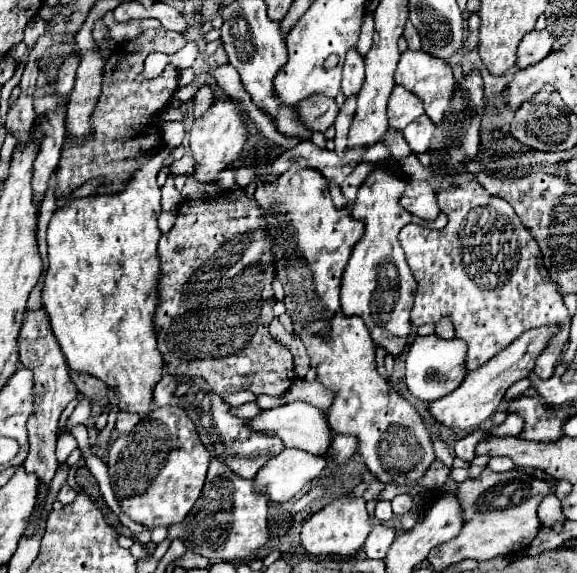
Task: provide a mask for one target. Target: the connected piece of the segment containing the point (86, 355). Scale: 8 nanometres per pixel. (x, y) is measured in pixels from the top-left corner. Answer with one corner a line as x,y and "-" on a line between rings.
166,151
152,156
125,185
125,191
117,195
99,195
73,199
63,209
55,211
47,229
49,245
49,269
43,287
43,305
49,313
53,333
67,357
71,371
87,373
101,379
107,387
115,389
121,411
149,415
153,389
163,377
163,355
157,347
157,331
153,323
155,309
159,305
159,279
161,261
157,255
157,243
161,231
157,217
161,213
161,189
157,185
160,162
168,156

